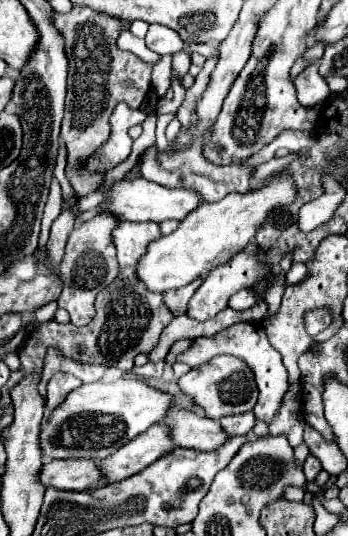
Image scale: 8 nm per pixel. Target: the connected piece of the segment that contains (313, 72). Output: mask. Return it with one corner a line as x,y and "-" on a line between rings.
321,59
304,70
293,81
297,90
297,98
301,106
305,108
311,108
313,104
329,96
329,87
318,73
320,64

